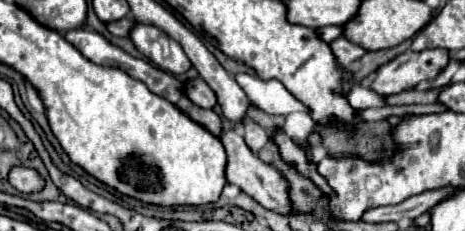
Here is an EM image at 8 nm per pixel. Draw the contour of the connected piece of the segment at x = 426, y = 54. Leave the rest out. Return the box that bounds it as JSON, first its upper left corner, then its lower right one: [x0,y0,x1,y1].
[371,48,449,96]

